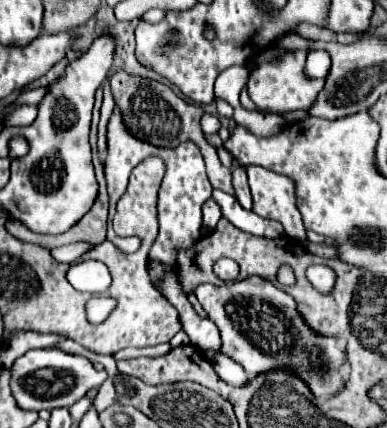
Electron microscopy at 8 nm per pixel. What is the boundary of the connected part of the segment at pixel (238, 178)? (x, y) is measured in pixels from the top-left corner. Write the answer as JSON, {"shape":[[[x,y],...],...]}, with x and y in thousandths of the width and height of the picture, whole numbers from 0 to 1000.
{"shape":[[[610,388],[599,397],[599,430],[610,444],[610,467],[625,477],[625,486],[646,491],[651,486],[651,458],[646,458],[646,439],[636,425],[636,397],[625,388]]]}

